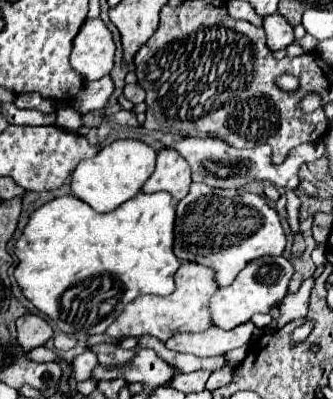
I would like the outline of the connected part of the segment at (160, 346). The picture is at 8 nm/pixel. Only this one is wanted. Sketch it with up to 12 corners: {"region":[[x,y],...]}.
{"region":[[140,338],[140,348],[154,348],[180,372],[198,368],[218,370],[226,364],[222,356],[196,358],[166,348],[156,338]]}

